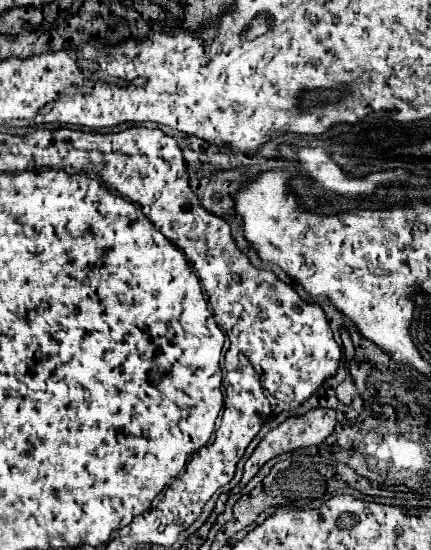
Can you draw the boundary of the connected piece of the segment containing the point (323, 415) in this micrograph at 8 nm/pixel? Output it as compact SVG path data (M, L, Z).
M312 409L300 417L290 417L286 419L282 425L278 425L274 431L270 431L262 441L260 445L254 449L254 453L250 455L250 459L246 461L246 467L244 467L244 477L242 481L236 485L236 491L240 491L258 471L260 467L270 461L272 457L278 457L282 453L288 453L288 451L294 451L294 449L300 449L300 447L312 447L312 445L320 445L324 443L324 439L334 431L336 427L336 413L332 409Z

